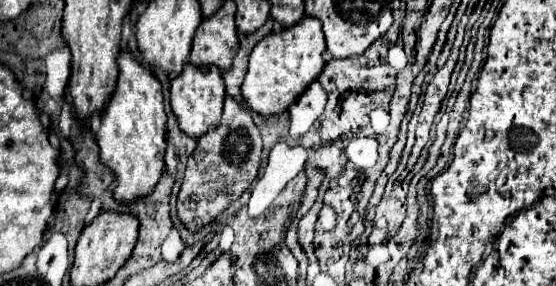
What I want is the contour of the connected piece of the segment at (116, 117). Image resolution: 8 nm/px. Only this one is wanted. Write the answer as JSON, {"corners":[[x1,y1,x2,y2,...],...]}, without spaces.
{"corners":[[130,51,120,53,118,65,118,85,102,113,100,131,94,135,100,147,102,165,108,167,116,177,114,199,118,203,134,203,136,199,150,195,156,181,162,177,166,153,166,115,158,79,146,71]]}

